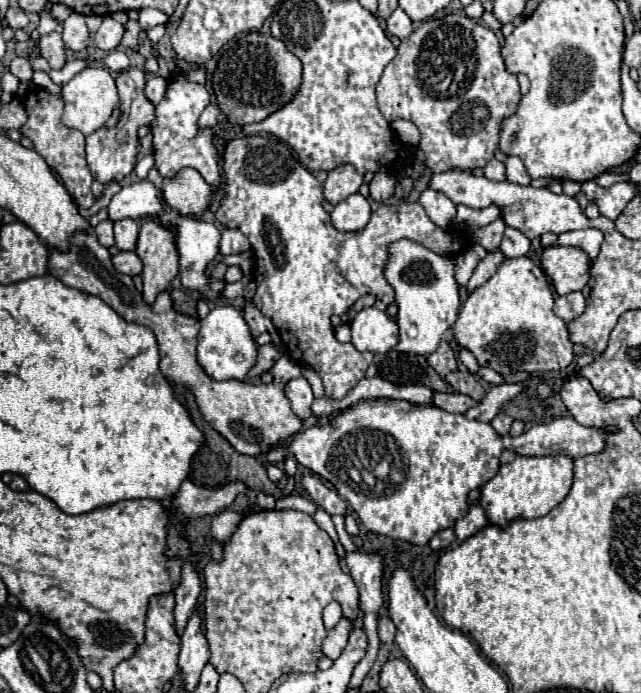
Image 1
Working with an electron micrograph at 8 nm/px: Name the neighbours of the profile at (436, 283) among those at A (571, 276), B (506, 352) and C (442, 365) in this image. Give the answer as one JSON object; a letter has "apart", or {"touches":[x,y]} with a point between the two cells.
{"A":"apart","B":{"touches":[457,316]},"C":{"touches":[437,347]}}

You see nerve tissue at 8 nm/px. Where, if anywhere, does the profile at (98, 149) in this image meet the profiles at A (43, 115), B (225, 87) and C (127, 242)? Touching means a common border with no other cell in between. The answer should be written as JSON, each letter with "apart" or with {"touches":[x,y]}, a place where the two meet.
{"A":{"touches":[86,160]},"B":"apart","C":"apart"}

